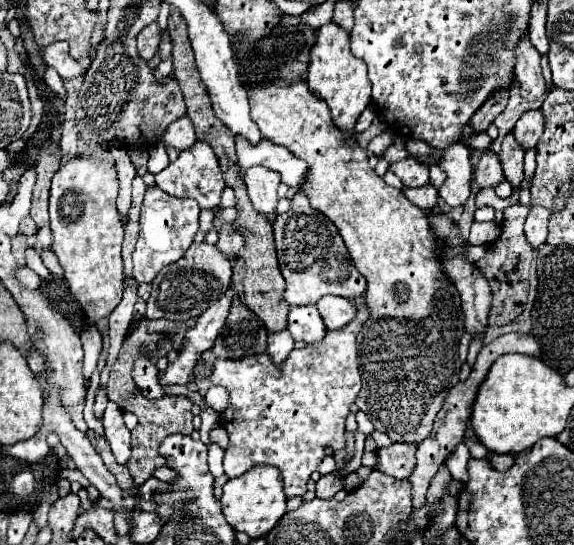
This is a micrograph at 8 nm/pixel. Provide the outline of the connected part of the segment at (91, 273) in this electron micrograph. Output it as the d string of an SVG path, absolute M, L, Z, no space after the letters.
M77 157L53 175L49 195L49 217L53 253L65 273L71 295L79 301L91 321L109 317L123 293L123 223L117 213L117 173L109 159L93 161Z

